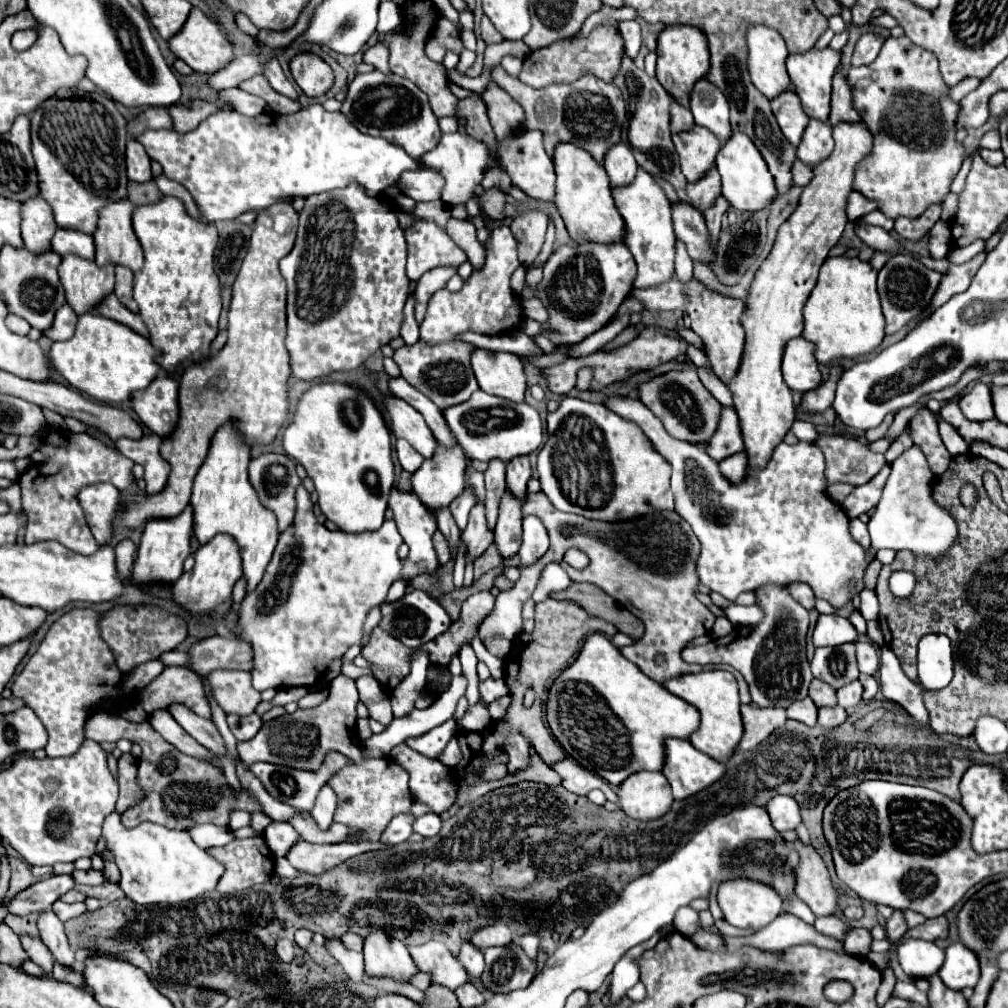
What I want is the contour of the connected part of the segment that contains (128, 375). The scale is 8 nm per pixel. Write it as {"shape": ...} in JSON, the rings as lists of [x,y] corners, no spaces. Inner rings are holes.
{"shape":[[[96,313],[80,315],[74,337],[68,341],[52,343],[48,353],[50,367],[64,381],[68,381],[70,387],[106,405],[130,403],[134,391],[146,389],[162,373],[156,357],[158,351],[146,337]]]}

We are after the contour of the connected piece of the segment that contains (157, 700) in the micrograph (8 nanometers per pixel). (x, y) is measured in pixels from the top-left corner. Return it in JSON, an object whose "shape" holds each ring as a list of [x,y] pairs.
{"shape":[[[166,667],[152,683],[139,692],[137,700],[144,704],[146,711],[166,707],[170,701],[184,701],[184,705],[200,717],[212,719],[212,709],[206,701],[200,675],[186,667]]]}

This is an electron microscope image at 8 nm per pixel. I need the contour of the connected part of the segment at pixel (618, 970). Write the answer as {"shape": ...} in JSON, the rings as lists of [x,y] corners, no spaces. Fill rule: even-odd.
{"shape":[[[655,934],[648,941],[645,941],[639,945],[636,945],[634,949],[630,949],[614,967],[612,971],[612,1003],[620,1001],[626,991],[638,983],[640,979],[640,967],[638,967],[638,959],[642,957],[642,953],[646,949],[652,949],[654,945],[658,943],[660,937],[658,934]]]}

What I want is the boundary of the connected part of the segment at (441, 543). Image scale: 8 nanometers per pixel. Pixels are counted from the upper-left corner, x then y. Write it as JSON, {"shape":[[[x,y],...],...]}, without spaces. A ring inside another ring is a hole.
{"shape":[[[440,531],[434,533],[434,547],[436,547],[436,555],[438,555],[440,565],[446,565],[446,563],[450,561],[450,545],[448,545],[448,541],[442,537]]]}

